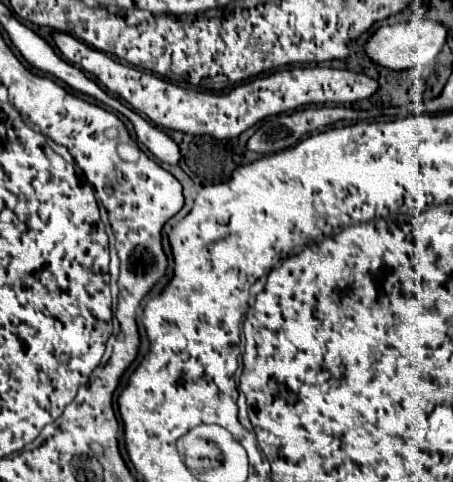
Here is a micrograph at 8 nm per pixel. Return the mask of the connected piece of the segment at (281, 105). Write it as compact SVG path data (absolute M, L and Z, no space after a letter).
M54 32L54 42L60 48L60 52L78 68L84 72L90 72L94 78L98 78L112 94L126 100L134 110L142 112L148 120L152 120L156 126L178 130L186 134L208 134L214 138L236 138L246 128L254 126L266 116L282 114L288 110L296 110L306 104L344 104L344 102L356 102L370 98L378 90L378 82L368 78L366 74L356 74L350 70L334 70L334 68L290 68L290 70L278 70L268 76L254 78L242 86L236 86L234 90L226 94L212 94L212 92L200 92L192 88L176 86L164 78L158 78L150 72L136 70L134 66L120 64L112 60L108 54L90 48L88 44L76 40L70 34Z

